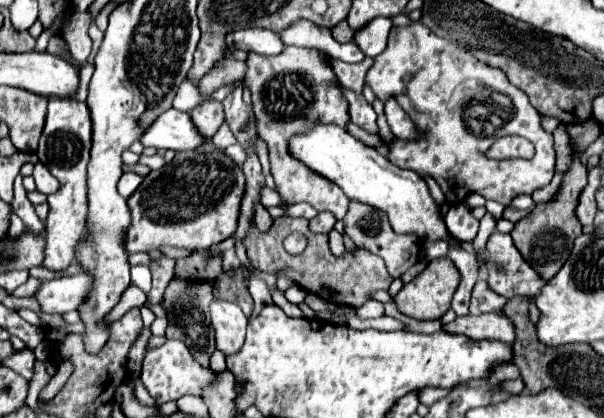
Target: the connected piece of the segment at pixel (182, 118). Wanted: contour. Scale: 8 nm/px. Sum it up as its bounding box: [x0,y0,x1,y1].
[140,108,208,152]

